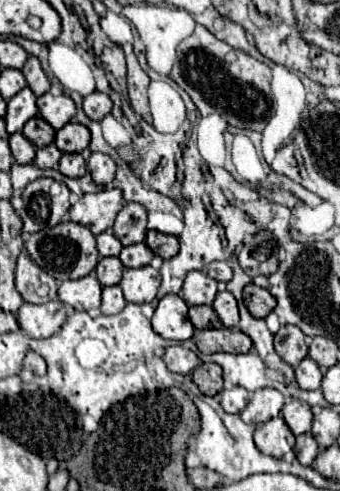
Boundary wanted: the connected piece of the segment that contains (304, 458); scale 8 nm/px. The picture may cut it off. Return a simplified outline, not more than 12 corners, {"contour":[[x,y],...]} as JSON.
{"contour":[[311,432],[297,436],[295,452],[303,466],[319,454]]}

